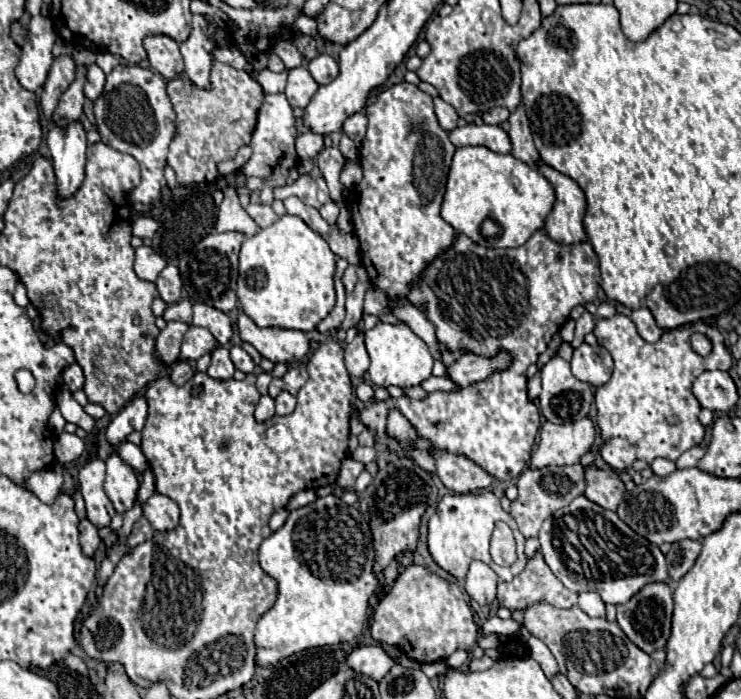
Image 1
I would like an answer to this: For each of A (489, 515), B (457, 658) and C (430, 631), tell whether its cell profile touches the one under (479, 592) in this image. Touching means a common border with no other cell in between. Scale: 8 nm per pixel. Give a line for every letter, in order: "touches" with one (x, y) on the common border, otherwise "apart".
A: touches (486, 565)
B: apart
C: touches (464, 591)

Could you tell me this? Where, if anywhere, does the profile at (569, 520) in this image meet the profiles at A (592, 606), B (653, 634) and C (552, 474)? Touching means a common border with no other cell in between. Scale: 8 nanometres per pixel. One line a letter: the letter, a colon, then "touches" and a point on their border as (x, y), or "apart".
A: touches (596, 593)
B: touches (642, 588)
C: touches (555, 511)

